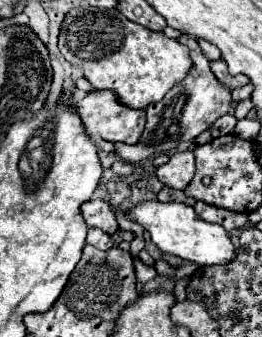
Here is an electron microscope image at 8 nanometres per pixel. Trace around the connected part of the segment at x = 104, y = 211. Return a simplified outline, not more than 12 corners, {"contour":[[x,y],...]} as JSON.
{"contour":[[89,199],[81,205],[89,227],[113,235],[117,219],[103,199]]}

